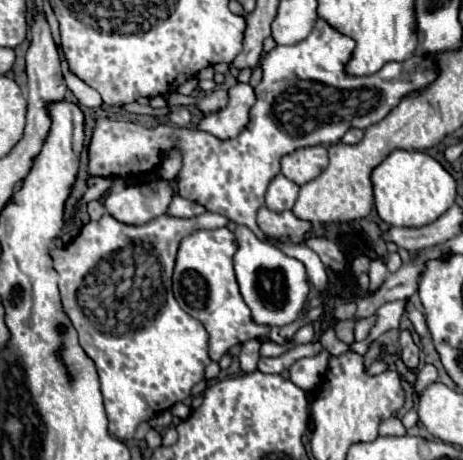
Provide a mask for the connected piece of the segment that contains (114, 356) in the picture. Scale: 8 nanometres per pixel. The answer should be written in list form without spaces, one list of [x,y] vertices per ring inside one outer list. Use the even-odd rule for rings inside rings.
[[[105,211],[99,221],[89,221],[71,243],[53,247],[49,251],[53,269],[59,273],[63,311],[79,335],[79,345],[83,347],[85,355],[97,367],[109,419],[109,433],[113,437],[131,441],[139,423],[149,421],[155,413],[161,413],[171,405],[187,399],[193,385],[203,379],[203,369],[211,363],[207,355],[207,331],[175,301],[171,291],[171,275],[183,237],[199,229],[215,229],[225,225],[227,217],[209,211],[191,219],[179,219],[165,213],[143,225],[115,221],[115,217]]]

